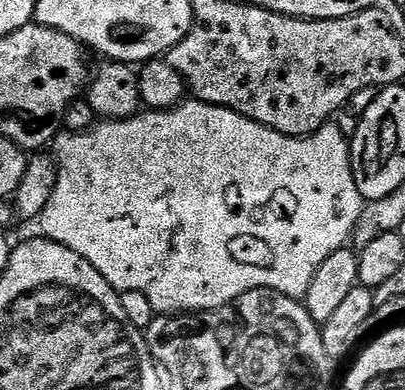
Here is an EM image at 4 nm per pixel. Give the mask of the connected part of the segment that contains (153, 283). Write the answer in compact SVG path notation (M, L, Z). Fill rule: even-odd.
M187 100L169 110L140 112L131 118L103 120L94 128L80 134L63 132L60 135L55 142L55 158L59 161L59 174L54 175L55 190L37 219L37 225L43 229L40 230L42 237L61 244L89 260L89 264L93 264L93 268L97 268L97 272L101 272L103 279L116 291L141 292L157 312L217 310L234 302L246 290L278 287L282 278L282 293L289 298L302 299L317 268L321 268L321 264L330 254L348 245L365 205L353 180L349 138L335 124L325 125L315 133L308 134L306 138L290 138L287 134L279 134L268 126L262 126L260 122L254 122L244 114L238 114L235 110L227 110L224 106L212 106L198 100ZM282 250L283 262L275 255Z

